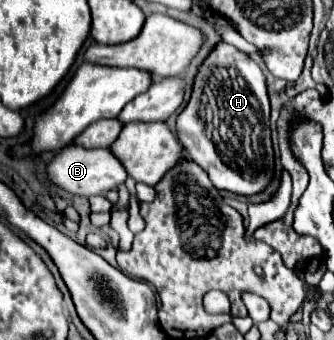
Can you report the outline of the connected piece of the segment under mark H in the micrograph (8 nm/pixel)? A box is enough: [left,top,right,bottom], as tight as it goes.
[176,42,274,196]

